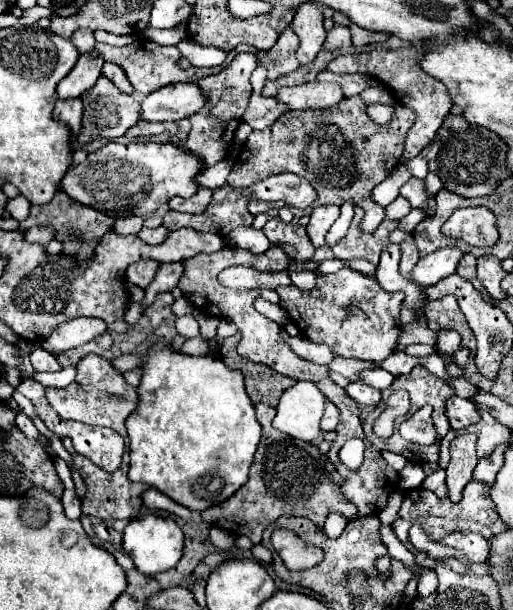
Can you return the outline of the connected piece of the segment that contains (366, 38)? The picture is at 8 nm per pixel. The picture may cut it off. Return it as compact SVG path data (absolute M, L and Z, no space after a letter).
M355 24L349 26L351 30L351 36L353 36L353 46L365 46L365 44L375 44L375 42L385 42L389 38L389 34L373 34L373 32L367 32Z

